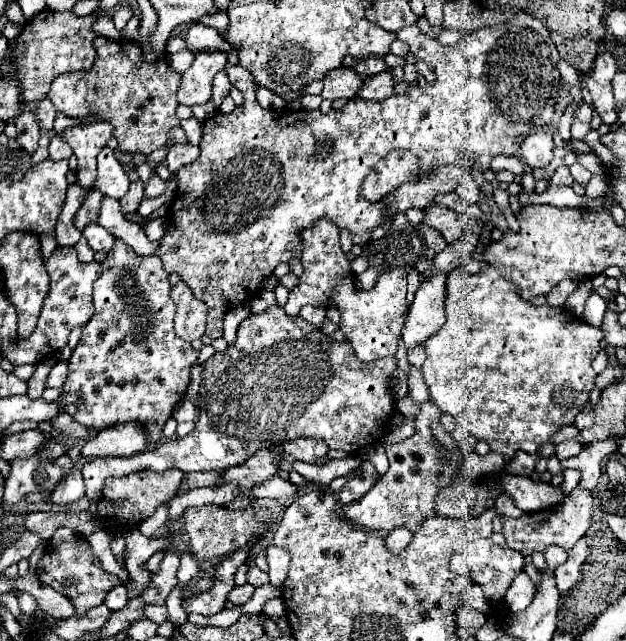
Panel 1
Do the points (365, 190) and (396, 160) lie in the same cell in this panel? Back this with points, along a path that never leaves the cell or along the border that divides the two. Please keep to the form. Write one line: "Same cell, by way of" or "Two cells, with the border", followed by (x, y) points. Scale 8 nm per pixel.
Same cell, by way of (372, 192)

